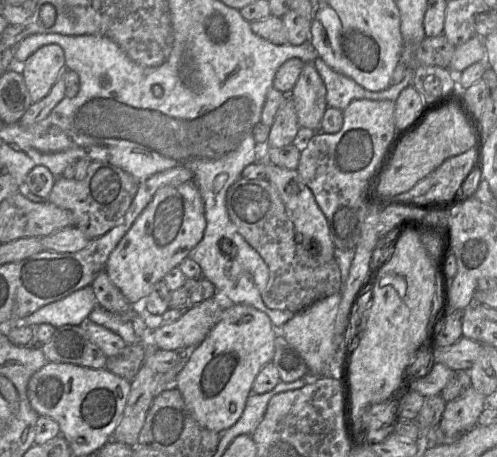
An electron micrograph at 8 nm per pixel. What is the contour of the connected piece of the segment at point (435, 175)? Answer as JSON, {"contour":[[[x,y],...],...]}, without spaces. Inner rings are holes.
{"contour":[[[474,147],[446,159],[439,167],[405,193],[392,198],[395,201],[429,202],[451,198],[472,168]]]}

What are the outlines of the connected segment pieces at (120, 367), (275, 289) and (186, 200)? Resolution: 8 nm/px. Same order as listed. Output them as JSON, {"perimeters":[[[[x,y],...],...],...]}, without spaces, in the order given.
{"perimeters":[[[[141,343],[126,345],[119,354],[107,357],[106,370],[131,382],[145,363],[147,348]]],[[[239,178],[227,191],[226,206],[239,233],[259,253],[269,267],[270,277],[262,299],[270,309],[299,313],[318,300],[341,291],[337,261],[307,267],[297,260],[295,229],[276,188],[267,179]]],[[[195,182],[163,186],[110,253],[105,272],[132,305],[141,305],[155,284],[188,257],[205,229],[204,201]]]]}

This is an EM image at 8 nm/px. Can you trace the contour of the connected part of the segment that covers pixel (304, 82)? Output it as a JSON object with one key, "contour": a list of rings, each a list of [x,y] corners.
{"contour":[[[306,62],[289,94],[302,128],[320,131],[320,124],[327,109],[326,87],[314,62]]]}

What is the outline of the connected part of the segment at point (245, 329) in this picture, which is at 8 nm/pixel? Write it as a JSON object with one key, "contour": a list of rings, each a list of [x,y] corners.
{"contour":[[[246,304],[226,306],[222,319],[212,328],[202,343],[189,351],[189,360],[174,383],[185,405],[202,427],[222,433],[241,417],[252,386],[261,369],[272,361],[275,353],[277,329],[262,311]]]}

